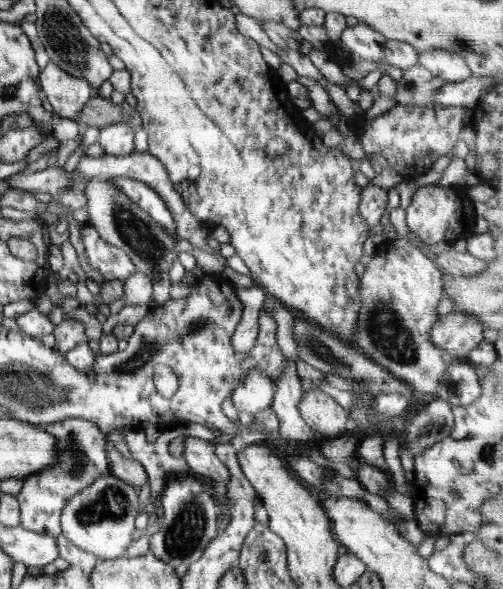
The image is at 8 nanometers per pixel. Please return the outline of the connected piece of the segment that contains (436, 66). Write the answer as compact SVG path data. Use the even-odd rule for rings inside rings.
M426 50L418 56L418 65L446 82L460 82L473 75L468 62L458 54L450 54L446 50Z

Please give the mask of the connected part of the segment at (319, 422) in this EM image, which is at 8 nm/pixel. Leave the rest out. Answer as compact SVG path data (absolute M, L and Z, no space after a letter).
M310 390L302 394L298 412L320 438L334 439L351 430L349 412L326 392Z

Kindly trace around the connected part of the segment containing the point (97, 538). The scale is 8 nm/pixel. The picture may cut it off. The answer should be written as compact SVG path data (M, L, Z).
M107 474L95 480L90 486L75 494L66 506L63 506L60 516L61 534L80 550L92 553L98 560L112 560L125 554L126 549L138 535L136 516L138 516L138 490L124 482L121 478Z

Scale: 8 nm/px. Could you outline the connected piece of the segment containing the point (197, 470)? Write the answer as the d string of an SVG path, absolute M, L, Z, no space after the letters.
M188 437L184 441L185 447L182 459L185 460L189 472L199 477L209 477L219 484L227 484L231 471L216 457L213 444L200 438Z

